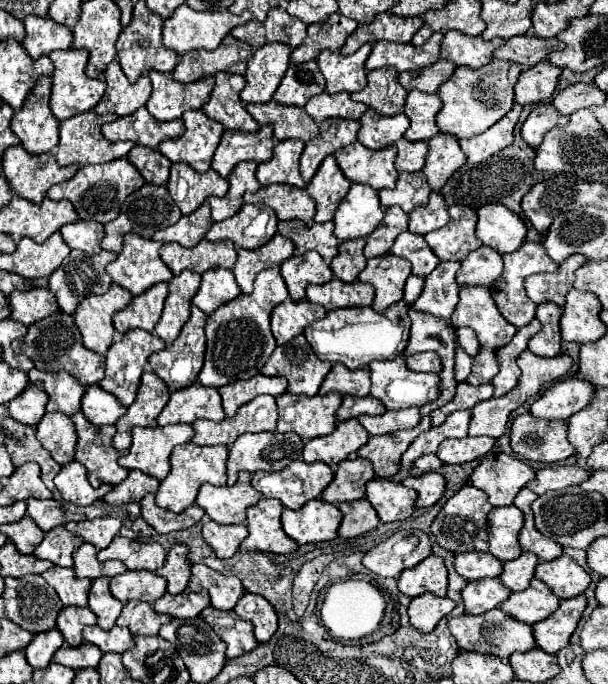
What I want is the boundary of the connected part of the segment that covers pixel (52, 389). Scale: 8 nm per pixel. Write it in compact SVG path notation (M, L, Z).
M32 368L28 376L32 384L42 386L48 394L50 400L46 404L46 412L62 412L66 416L80 412L80 400L86 388L76 384L76 380L72 380L66 372L40 372Z

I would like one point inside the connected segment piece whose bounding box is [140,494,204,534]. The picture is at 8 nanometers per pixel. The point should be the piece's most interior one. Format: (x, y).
(162, 521)

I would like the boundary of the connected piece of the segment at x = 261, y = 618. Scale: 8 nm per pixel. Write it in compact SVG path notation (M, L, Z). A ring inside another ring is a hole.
M246 592L240 598L234 612L242 620L248 620L248 622L254 624L254 634L256 634L258 642L268 642L272 638L272 634L276 632L276 628L278 628L276 610L272 608L272 604L266 598L258 596L258 594Z

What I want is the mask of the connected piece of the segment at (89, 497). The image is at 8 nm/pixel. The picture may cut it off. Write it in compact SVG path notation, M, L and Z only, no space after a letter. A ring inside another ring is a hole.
M76 460L62 466L60 474L54 478L54 484L66 502L78 506L88 506L112 490L112 484L102 484L102 488L92 488L86 478L86 468Z

